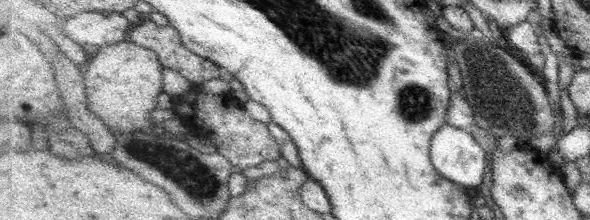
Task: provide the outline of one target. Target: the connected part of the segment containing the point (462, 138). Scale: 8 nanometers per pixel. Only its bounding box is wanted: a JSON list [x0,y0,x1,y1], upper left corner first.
[432,124,488,189]

